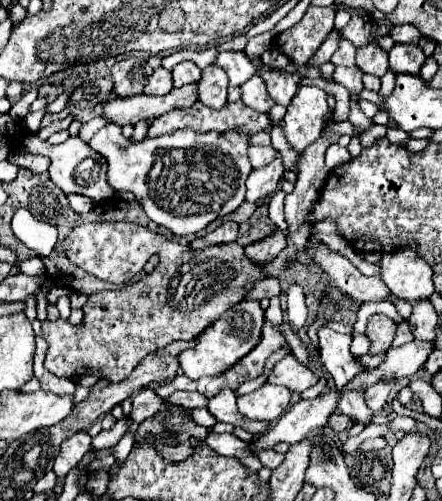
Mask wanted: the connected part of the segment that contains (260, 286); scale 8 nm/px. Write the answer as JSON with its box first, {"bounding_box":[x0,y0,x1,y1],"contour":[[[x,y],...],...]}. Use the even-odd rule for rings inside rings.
{"bounding_box":[244,277,280,299],"contour":[[[262,277],[260,281],[256,281],[252,285],[252,289],[246,293],[244,299],[272,299],[280,295],[280,285],[278,285],[278,279],[276,277]]]}

